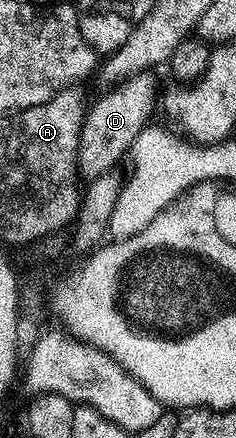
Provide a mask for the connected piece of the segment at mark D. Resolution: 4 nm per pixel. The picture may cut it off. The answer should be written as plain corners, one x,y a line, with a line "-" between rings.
138,72
137,75
131,76
130,79
106,91
103,94
105,96
101,97
92,108
90,105
90,108
86,111
83,117
83,125
81,126
81,134
79,135
79,153
75,163
78,175
82,179
84,176
84,181
90,182
108,175
114,169
111,167
122,156
124,159
130,153
133,142
139,137
141,130
148,127
149,120
147,118
157,102
157,96
155,100
155,80
153,77
154,75
151,72

